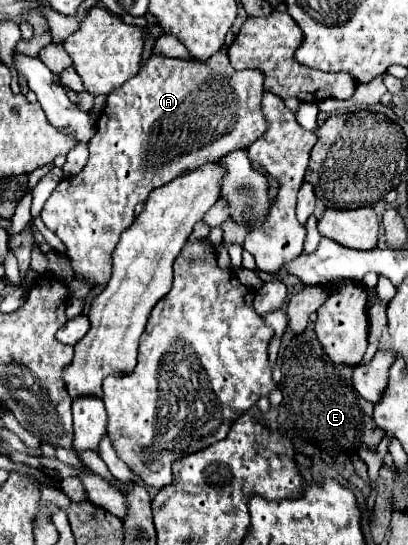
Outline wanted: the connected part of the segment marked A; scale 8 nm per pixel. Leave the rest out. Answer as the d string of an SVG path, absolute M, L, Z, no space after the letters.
M219 50L215 52L207 62L193 62L193 60L179 60L179 58L167 58L167 56L157 56L157 54L151 54L151 58L141 66L139 74L131 80L127 80L123 86L119 86L117 90L113 90L109 96L107 96L107 104L103 108L103 112L99 114L99 120L97 120L97 134L89 140L89 162L87 166L77 174L77 176L71 176L71 178L63 178L57 188L51 192L51 196L47 198L43 210L41 210L41 220L45 222L45 226L49 230L55 232L57 238L61 238L61 242L67 246L67 256L71 258L71 266L75 270L75 278L79 280L87 280L89 284L107 284L107 280L111 278L111 270L113 270L113 250L119 242L119 236L133 224L133 218L135 218L135 204L147 200L147 196L151 194L151 190L155 188L161 188L165 184L169 184L171 180L175 180L177 176L189 172L191 168L199 168L203 166L205 162L213 162L213 160L219 160L219 156L225 156L227 152L231 152L233 148L243 148L243 146L251 146L255 140L259 140L263 136L263 132L267 132L267 122L265 122L265 116L261 112L261 98L263 98L263 74L261 72L255 72L255 70L235 70L231 68L229 64L229 56L227 56L227 50Z

